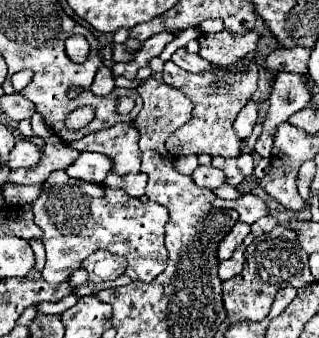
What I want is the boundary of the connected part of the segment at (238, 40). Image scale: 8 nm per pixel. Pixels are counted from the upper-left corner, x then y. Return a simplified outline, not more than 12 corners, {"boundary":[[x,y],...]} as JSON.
{"boundary":[[249,31],[199,35],[199,55],[213,65],[237,63],[257,49]]}

